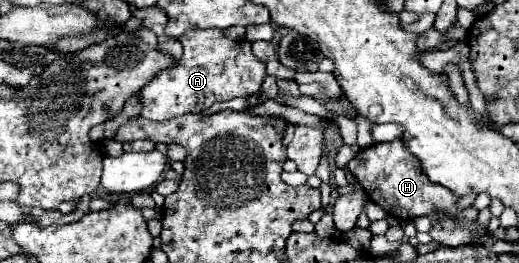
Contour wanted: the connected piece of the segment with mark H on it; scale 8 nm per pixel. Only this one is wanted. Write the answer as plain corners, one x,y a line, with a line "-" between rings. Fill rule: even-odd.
392,141
392,143
374,143
366,149
362,149
350,163
348,163
348,171
358,179
358,183
364,187
364,191
370,195
370,199
380,205
382,209
386,209
388,215
394,215
398,219
404,221
412,221
420,215
430,217
432,221
432,239
440,245
462,245
462,243
470,243
472,233
466,229
458,229
458,231
442,231
436,223
438,223
438,215
436,211
444,211
452,217
458,217
460,221
464,221
466,225
470,225
476,217
478,211
476,207
468,207
468,209
458,209
458,199
448,187
436,185
428,179
428,175
422,171
420,161
410,153
410,149
400,141

